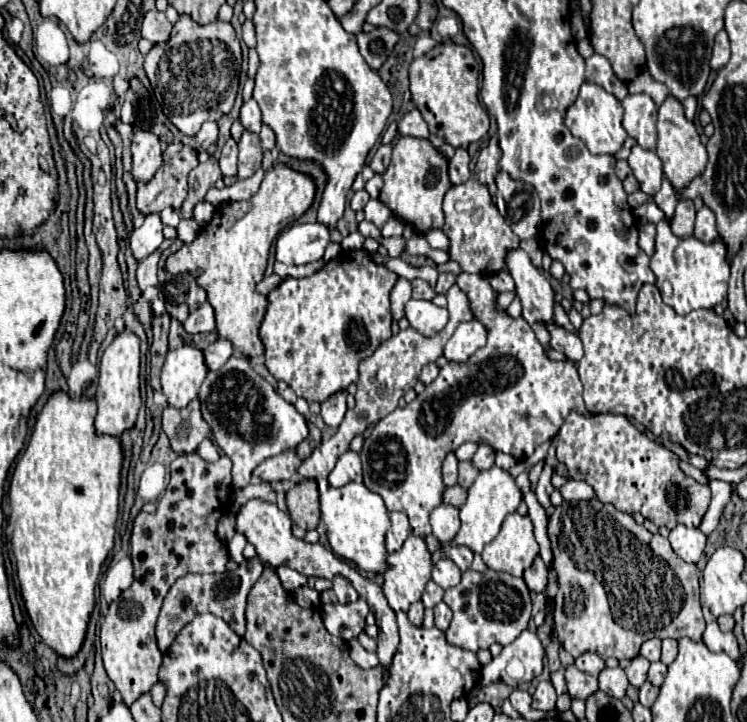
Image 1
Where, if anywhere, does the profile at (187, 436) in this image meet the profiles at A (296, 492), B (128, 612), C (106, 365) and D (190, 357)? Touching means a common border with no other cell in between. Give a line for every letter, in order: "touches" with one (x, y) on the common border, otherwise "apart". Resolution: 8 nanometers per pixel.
A: apart
B: touches (187, 453)
C: apart
D: touches (184, 407)

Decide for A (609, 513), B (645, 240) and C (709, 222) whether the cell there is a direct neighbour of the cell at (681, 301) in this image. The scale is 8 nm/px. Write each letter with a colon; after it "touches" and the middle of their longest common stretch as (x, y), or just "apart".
A: apart
B: touches (654, 241)
C: touches (704, 241)

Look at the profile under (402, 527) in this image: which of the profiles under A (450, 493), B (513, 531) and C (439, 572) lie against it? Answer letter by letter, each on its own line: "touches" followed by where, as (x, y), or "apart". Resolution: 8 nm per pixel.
A: apart
B: apart
C: apart

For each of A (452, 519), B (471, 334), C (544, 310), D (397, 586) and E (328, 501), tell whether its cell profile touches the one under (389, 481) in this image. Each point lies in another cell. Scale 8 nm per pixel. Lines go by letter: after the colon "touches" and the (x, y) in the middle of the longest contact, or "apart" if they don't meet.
A: touches (429, 516)
B: touches (479, 348)
C: touches (525, 320)
D: touches (417, 535)
E: touches (378, 494)

